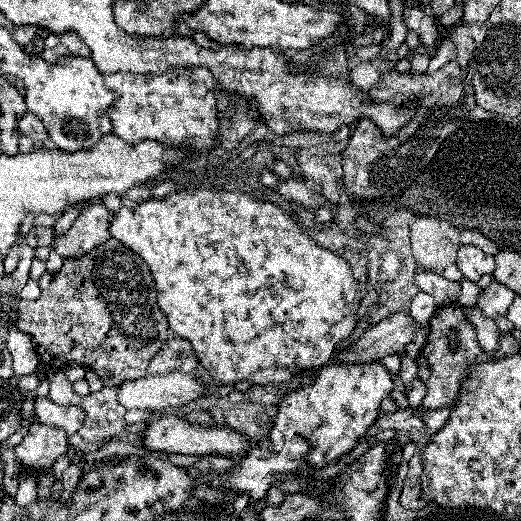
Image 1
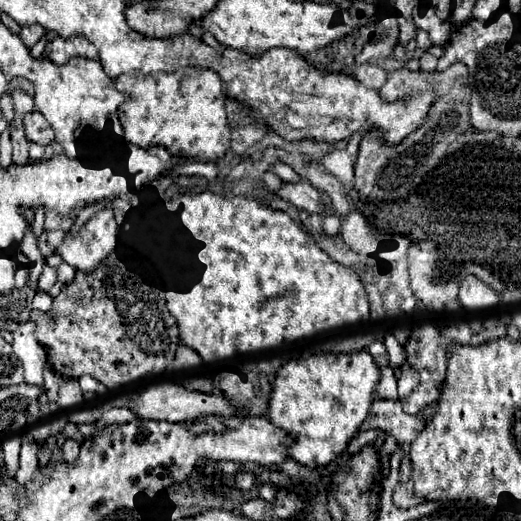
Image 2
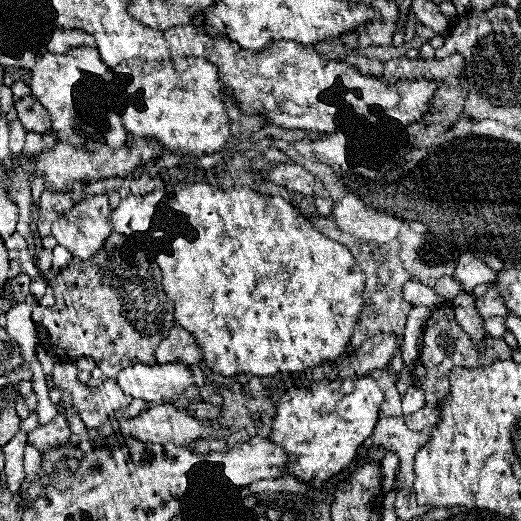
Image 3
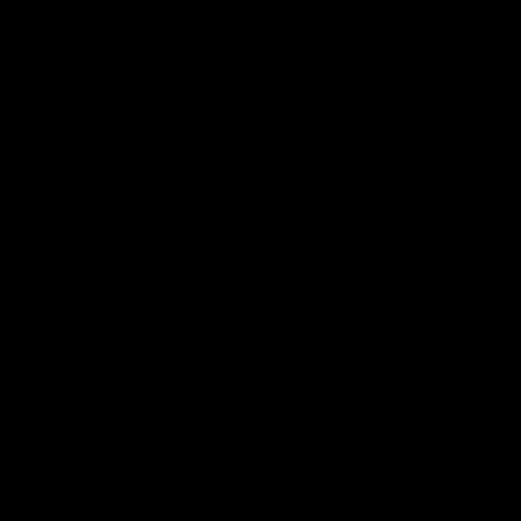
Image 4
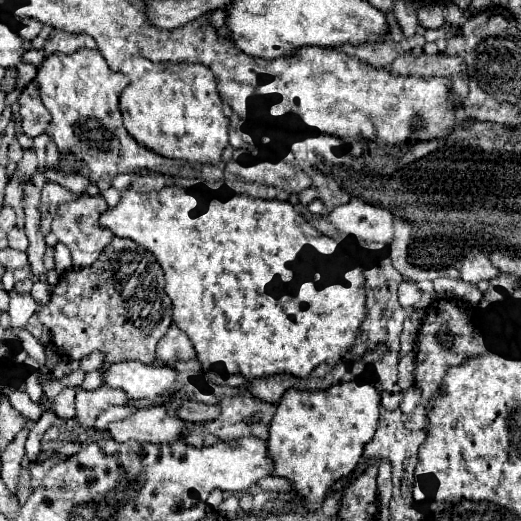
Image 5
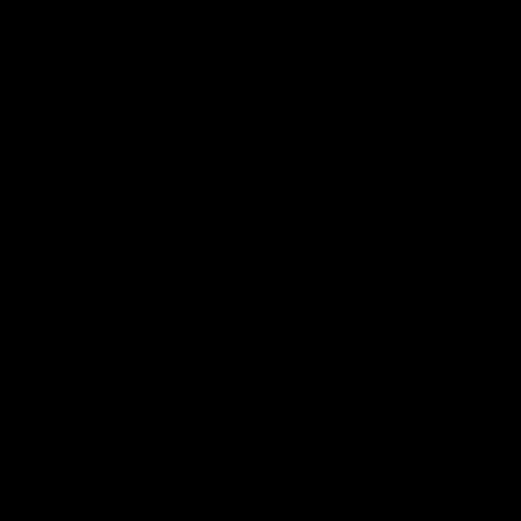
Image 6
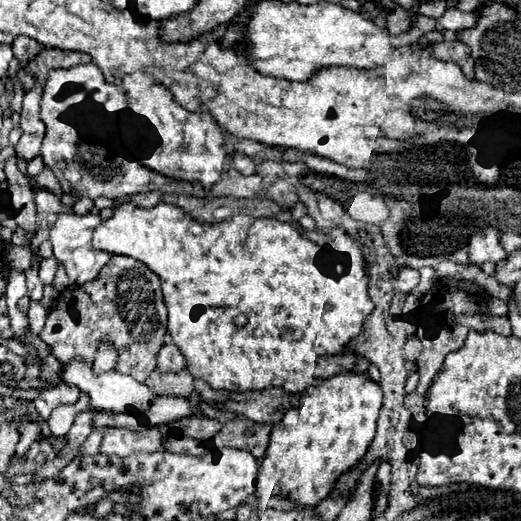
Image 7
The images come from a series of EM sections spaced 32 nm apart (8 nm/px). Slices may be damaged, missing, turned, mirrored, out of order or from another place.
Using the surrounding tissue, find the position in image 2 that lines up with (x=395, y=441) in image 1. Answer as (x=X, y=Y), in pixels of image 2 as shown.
(x=386, y=438)

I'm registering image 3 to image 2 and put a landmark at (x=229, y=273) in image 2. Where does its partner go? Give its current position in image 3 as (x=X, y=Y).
(x=225, y=258)

